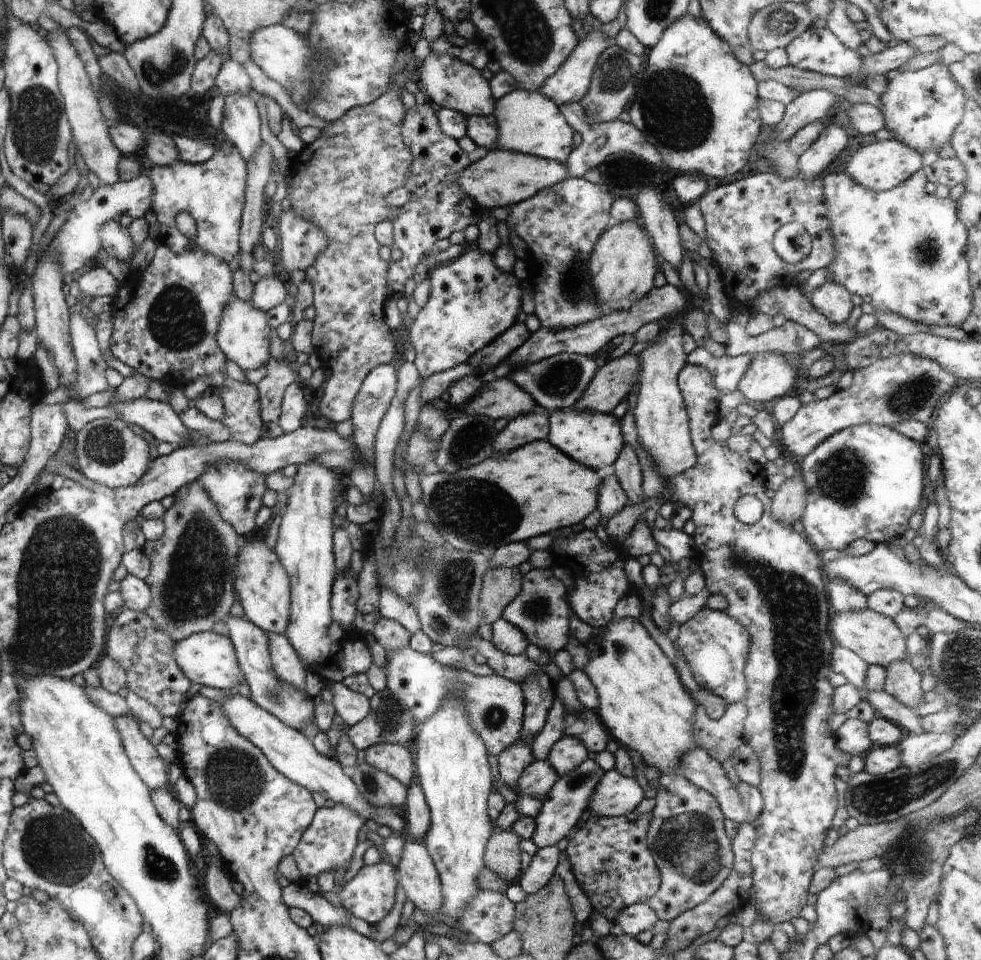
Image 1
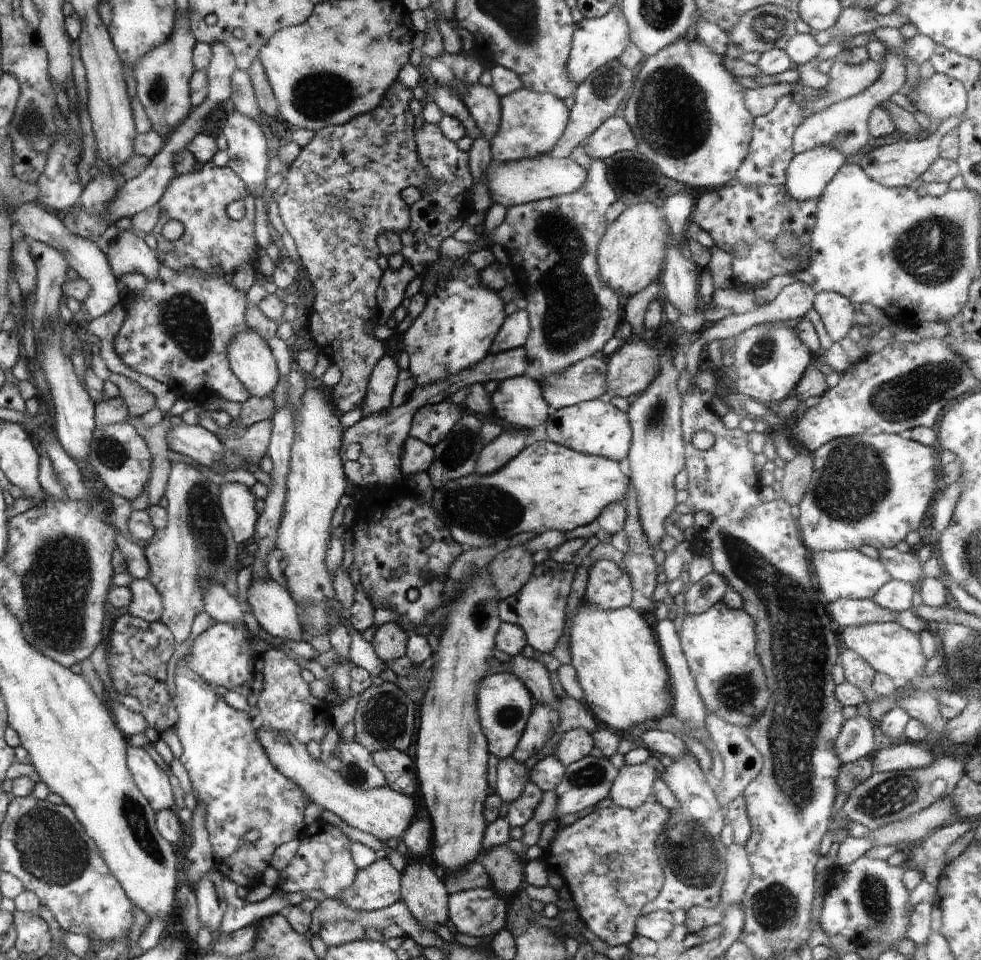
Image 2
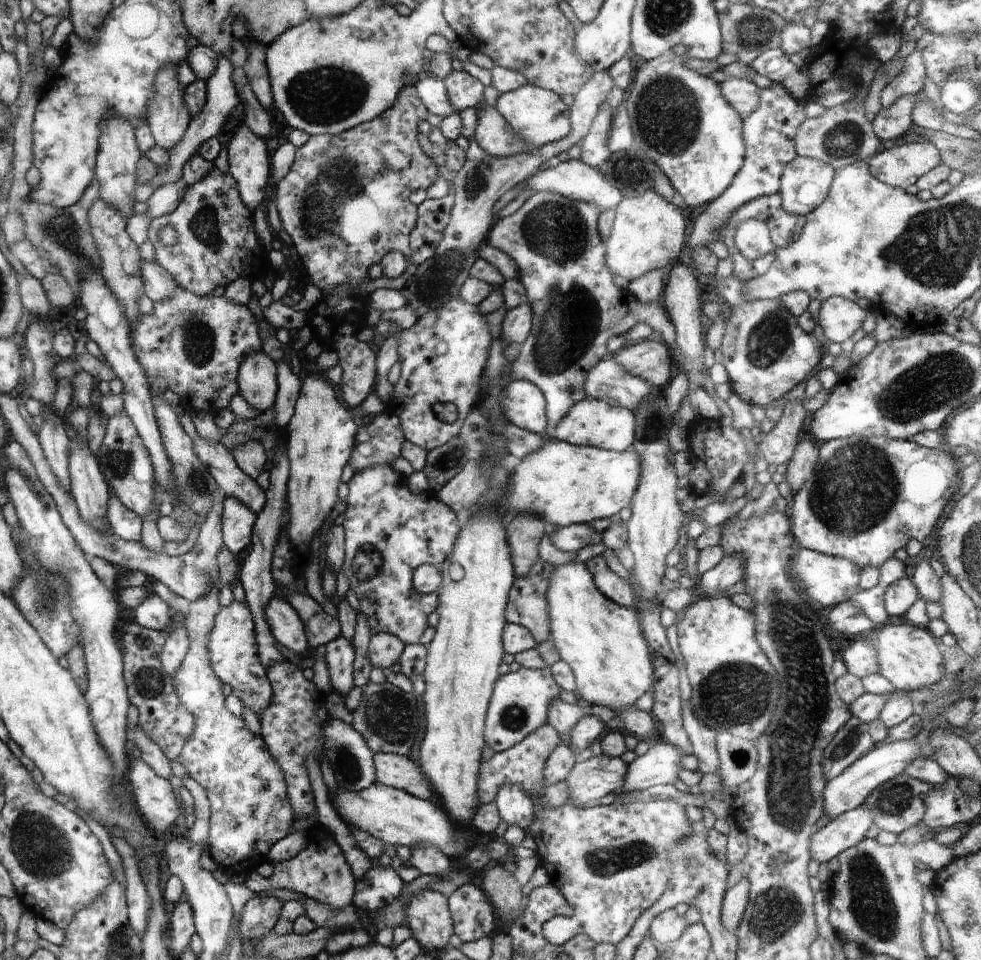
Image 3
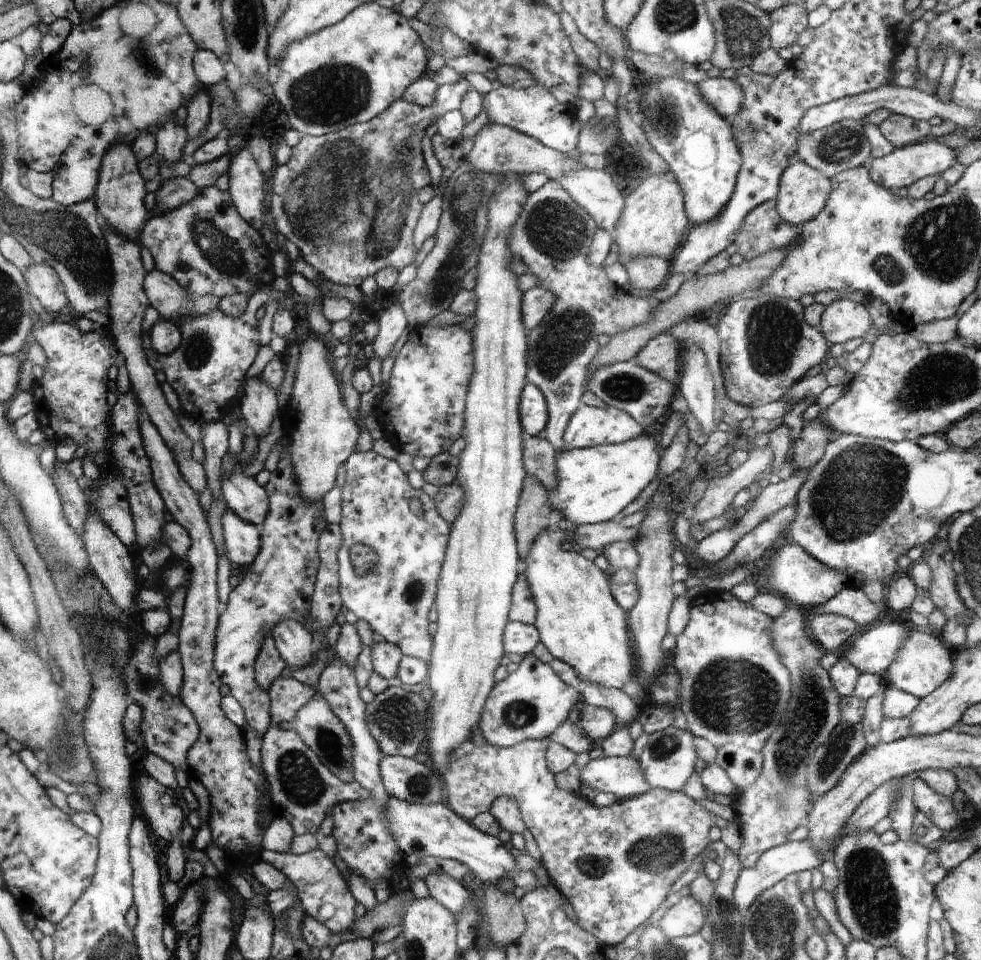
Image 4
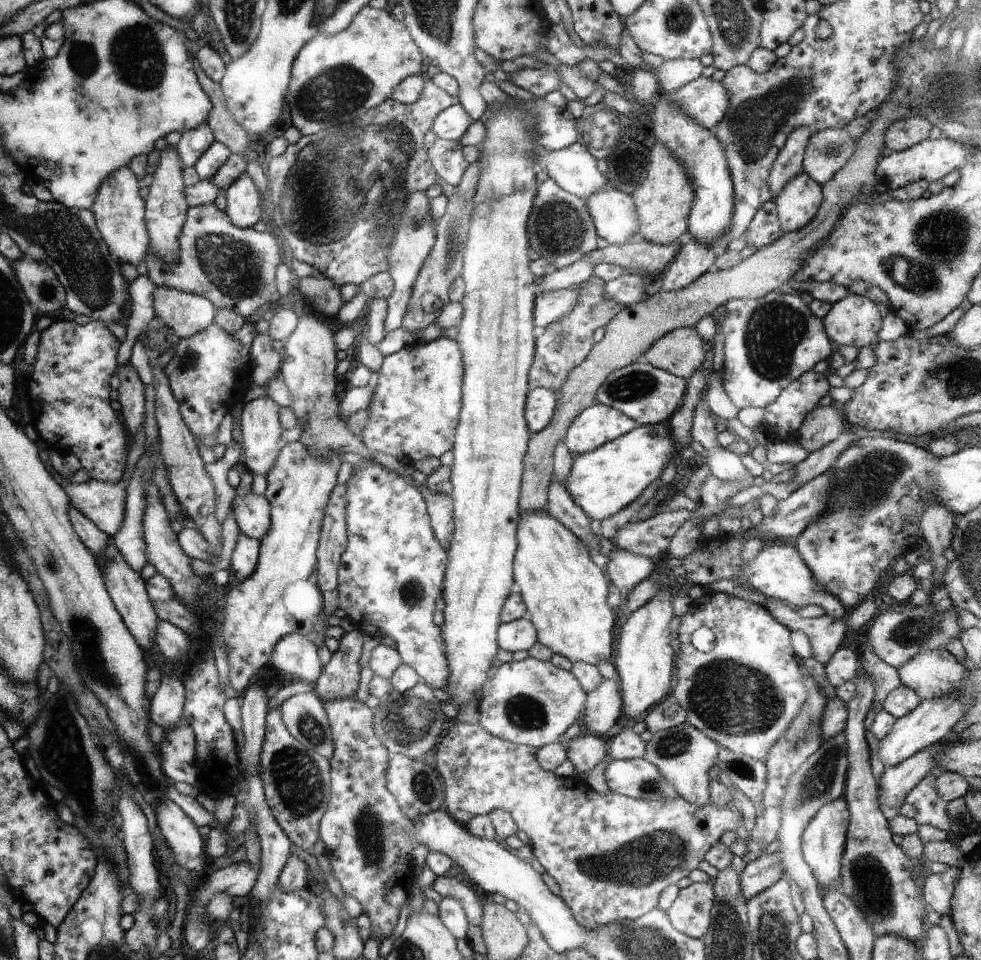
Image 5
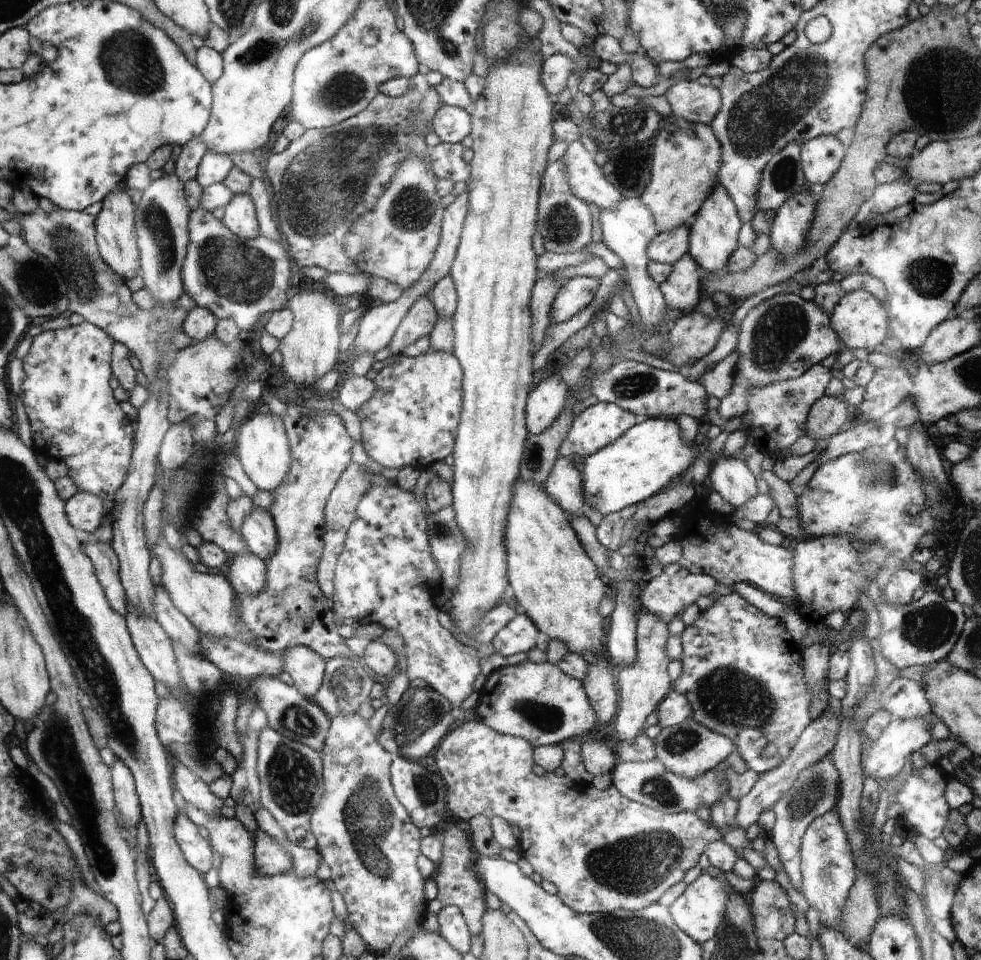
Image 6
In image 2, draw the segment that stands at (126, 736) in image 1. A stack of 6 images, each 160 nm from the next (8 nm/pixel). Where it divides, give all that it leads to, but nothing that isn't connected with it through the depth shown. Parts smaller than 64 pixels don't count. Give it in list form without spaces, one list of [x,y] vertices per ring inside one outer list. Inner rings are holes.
[[[128,744],[128,766],[133,774],[134,784],[137,784],[142,796],[149,800],[150,808],[153,808],[155,813],[170,810],[170,806],[174,804],[172,786],[168,782],[170,778],[148,756],[148,752],[142,747],[136,748]]]

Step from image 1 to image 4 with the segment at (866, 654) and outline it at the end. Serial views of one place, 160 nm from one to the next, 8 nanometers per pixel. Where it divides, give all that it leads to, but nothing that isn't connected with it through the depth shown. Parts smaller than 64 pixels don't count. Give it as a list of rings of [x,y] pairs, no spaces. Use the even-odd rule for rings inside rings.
[[[913,627],[912,632],[898,648],[894,662],[886,668],[889,687],[912,694],[919,700],[937,690],[955,670],[954,653],[943,640],[927,629]]]

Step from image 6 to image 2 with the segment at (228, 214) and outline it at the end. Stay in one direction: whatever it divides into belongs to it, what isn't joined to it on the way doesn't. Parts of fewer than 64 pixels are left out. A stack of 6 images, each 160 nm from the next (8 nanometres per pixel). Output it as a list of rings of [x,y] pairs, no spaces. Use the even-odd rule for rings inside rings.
[[[232,112],[226,120],[222,133],[228,141],[226,152],[230,160],[228,160],[227,167],[232,169],[241,178],[248,192],[254,192],[254,195],[256,195],[260,186],[266,186],[262,182],[264,182],[266,172],[268,172],[266,170],[266,166],[268,166],[268,144],[266,144],[264,132],[260,130],[258,122],[242,116],[240,112]]]

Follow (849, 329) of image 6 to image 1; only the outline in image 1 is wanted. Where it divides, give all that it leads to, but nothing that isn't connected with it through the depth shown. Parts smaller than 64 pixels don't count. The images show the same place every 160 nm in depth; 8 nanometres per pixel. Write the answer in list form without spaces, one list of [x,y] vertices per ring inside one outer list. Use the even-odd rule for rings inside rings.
[[[833,280],[817,286],[808,297],[812,306],[833,323],[844,323],[854,307],[848,290]]]

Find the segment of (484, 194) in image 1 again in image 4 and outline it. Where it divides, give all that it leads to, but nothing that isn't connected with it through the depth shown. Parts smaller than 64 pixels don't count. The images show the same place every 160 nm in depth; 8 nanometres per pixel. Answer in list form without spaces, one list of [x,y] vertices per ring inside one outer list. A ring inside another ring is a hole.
[[[578,168],[560,178],[560,185],[576,204],[596,222],[613,232],[625,206],[625,197],[604,170]]]

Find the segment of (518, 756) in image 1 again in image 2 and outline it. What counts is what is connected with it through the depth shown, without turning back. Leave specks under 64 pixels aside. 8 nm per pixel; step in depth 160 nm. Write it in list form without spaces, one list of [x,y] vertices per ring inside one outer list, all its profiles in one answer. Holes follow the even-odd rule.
[[[510,757],[499,762],[495,790],[502,802],[512,804],[524,792],[527,775],[525,764]]]

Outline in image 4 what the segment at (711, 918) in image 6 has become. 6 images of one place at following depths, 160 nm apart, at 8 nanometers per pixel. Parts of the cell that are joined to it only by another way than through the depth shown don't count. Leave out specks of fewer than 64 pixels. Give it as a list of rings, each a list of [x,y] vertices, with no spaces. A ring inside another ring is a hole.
[[[694,896],[681,897],[661,919],[660,926],[666,936],[677,938],[699,933],[707,918],[702,904]]]

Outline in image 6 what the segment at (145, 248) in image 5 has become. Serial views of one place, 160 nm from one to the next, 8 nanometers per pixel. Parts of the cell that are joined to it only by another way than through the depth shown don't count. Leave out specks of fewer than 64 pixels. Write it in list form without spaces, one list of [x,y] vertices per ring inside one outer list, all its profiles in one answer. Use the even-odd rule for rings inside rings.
[[[116,188],[102,203],[102,210],[96,217],[97,248],[114,273],[118,273],[118,276],[122,276],[126,280],[132,279],[141,274],[141,254],[140,249],[136,246],[134,204],[132,204],[130,196],[120,188]]]

